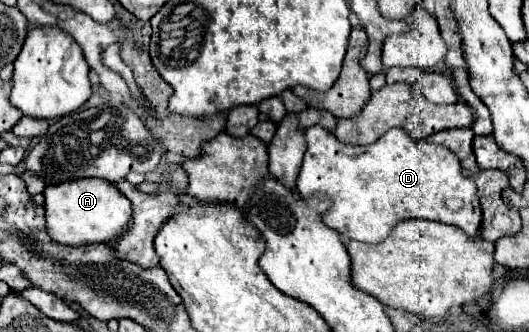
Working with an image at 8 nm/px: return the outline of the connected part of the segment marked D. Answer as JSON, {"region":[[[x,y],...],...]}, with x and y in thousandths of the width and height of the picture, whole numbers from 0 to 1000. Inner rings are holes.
{"region":[[[605,373],[578,392],[578,422],[582,452],[560,536],[560,566],[575,596],[594,578],[624,596],[628,627],[612,645],[612,669],[650,717],[711,735],[752,669],[775,657],[858,675],[885,711],[904,711],[907,608],[900,554],[873,530],[870,482],[843,440],[786,422],[760,386],[733,392],[699,440],[665,440],[639,428]]]}

